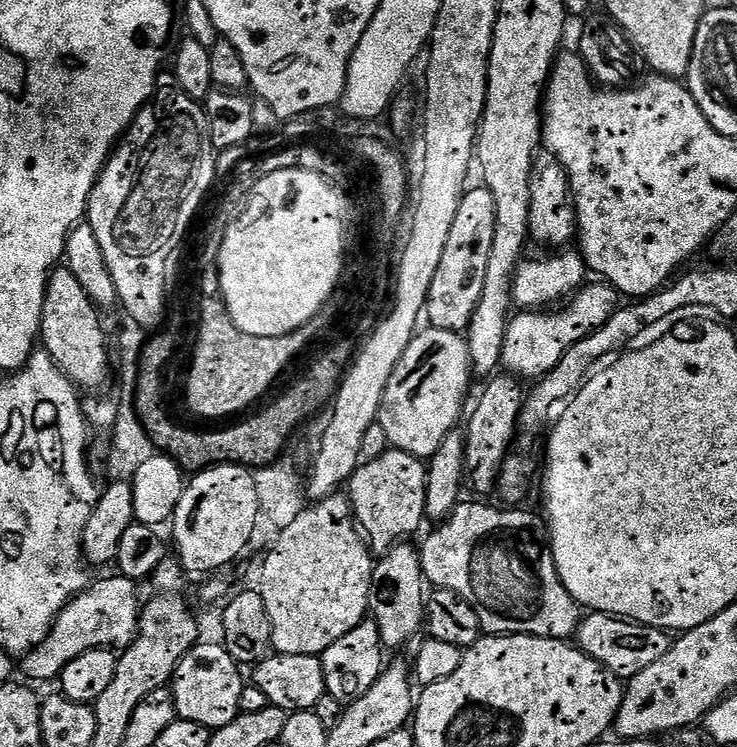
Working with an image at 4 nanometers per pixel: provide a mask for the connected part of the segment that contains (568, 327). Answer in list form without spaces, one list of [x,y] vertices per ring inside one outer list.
[[[588,282],[572,292],[561,312],[550,312],[554,310],[517,311],[508,322],[506,338],[502,346],[501,365],[511,375],[519,376],[525,381],[539,381],[547,376],[550,370],[554,370],[558,366],[558,362],[562,362],[562,358],[570,346],[582,342],[582,338],[586,338],[597,332],[602,326],[606,326],[606,322],[610,322],[616,309],[621,307],[622,297],[611,284],[596,283],[600,284]]]

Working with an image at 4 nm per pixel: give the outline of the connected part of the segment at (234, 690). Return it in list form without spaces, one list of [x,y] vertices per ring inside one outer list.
[[[198,642],[181,658],[170,687],[176,703],[179,719],[198,722],[210,729],[221,728],[240,715],[240,699],[246,680],[240,677],[241,665],[228,653],[223,643],[204,644]]]

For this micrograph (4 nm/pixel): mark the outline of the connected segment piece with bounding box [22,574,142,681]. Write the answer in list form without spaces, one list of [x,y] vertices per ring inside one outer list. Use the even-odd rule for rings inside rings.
[[[113,574],[105,580],[89,583],[71,600],[52,623],[48,636],[35,648],[23,653],[24,672],[32,680],[55,681],[78,654],[91,648],[123,650],[136,639],[140,627],[142,596],[136,593],[137,581]]]

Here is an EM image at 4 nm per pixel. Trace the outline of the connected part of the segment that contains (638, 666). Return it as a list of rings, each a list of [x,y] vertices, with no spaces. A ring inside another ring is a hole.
[[[592,612],[585,615],[576,629],[575,643],[581,652],[604,664],[616,676],[631,678],[637,676],[646,666],[654,666],[666,650],[674,643],[673,637],[665,629],[638,624],[635,620],[626,620],[618,616],[607,616],[605,612]]]

